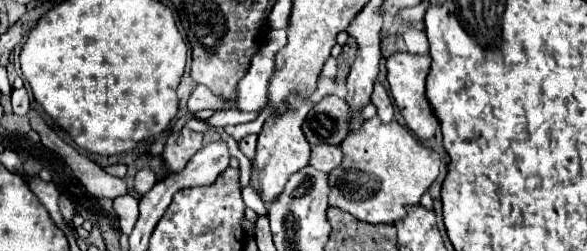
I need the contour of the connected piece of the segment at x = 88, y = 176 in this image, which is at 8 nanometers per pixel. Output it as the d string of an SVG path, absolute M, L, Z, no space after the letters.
M29 111L29 119L31 119L31 129L35 129L39 133L41 143L47 149L55 151L71 167L71 171L75 173L75 177L81 181L81 185L87 189L89 195L115 199L115 197L127 193L127 185L123 179L117 179L117 177L105 173L89 157L81 155L77 149L67 145L49 125L45 125L45 121L35 111Z

